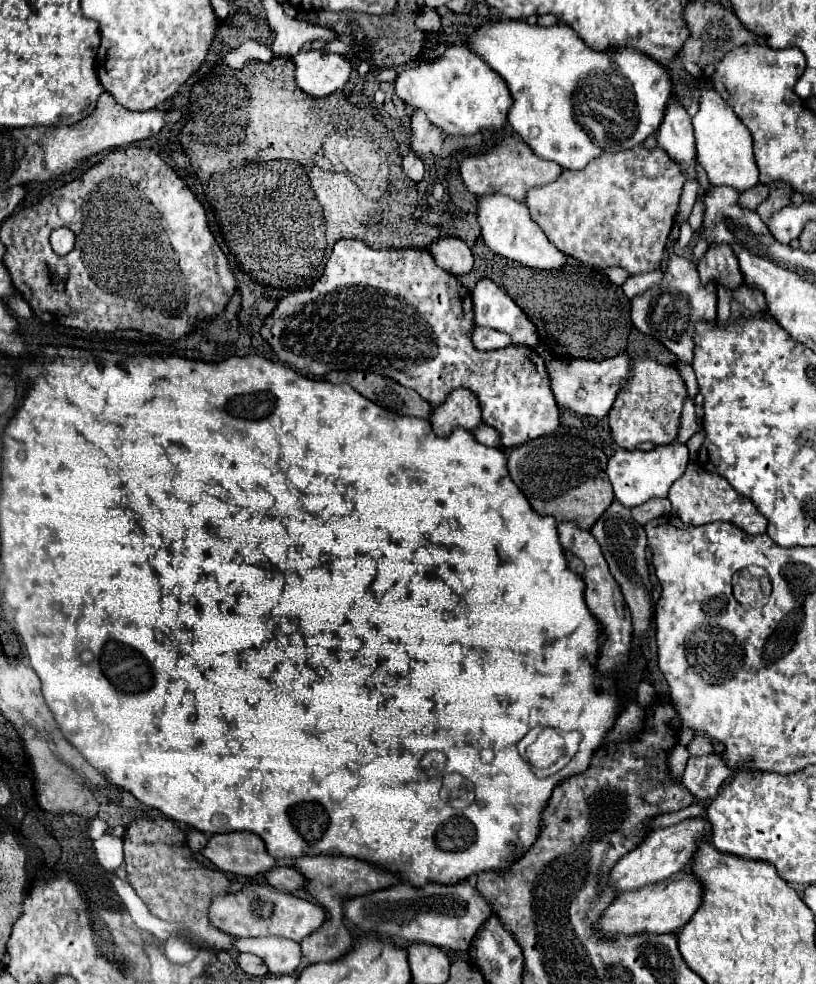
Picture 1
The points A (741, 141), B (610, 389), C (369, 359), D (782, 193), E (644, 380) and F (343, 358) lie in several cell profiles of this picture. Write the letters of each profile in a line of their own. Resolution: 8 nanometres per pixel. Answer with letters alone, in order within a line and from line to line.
A
B
C F
D
E

